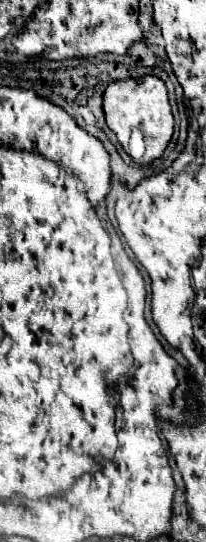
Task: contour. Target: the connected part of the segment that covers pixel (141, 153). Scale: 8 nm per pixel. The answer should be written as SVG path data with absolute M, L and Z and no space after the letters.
M142 76L138 80L114 80L104 90L104 116L108 128L116 134L118 142L133 161L146 165L162 156L166 150L172 132L174 132L174 118L168 104L166 86L156 76Z

